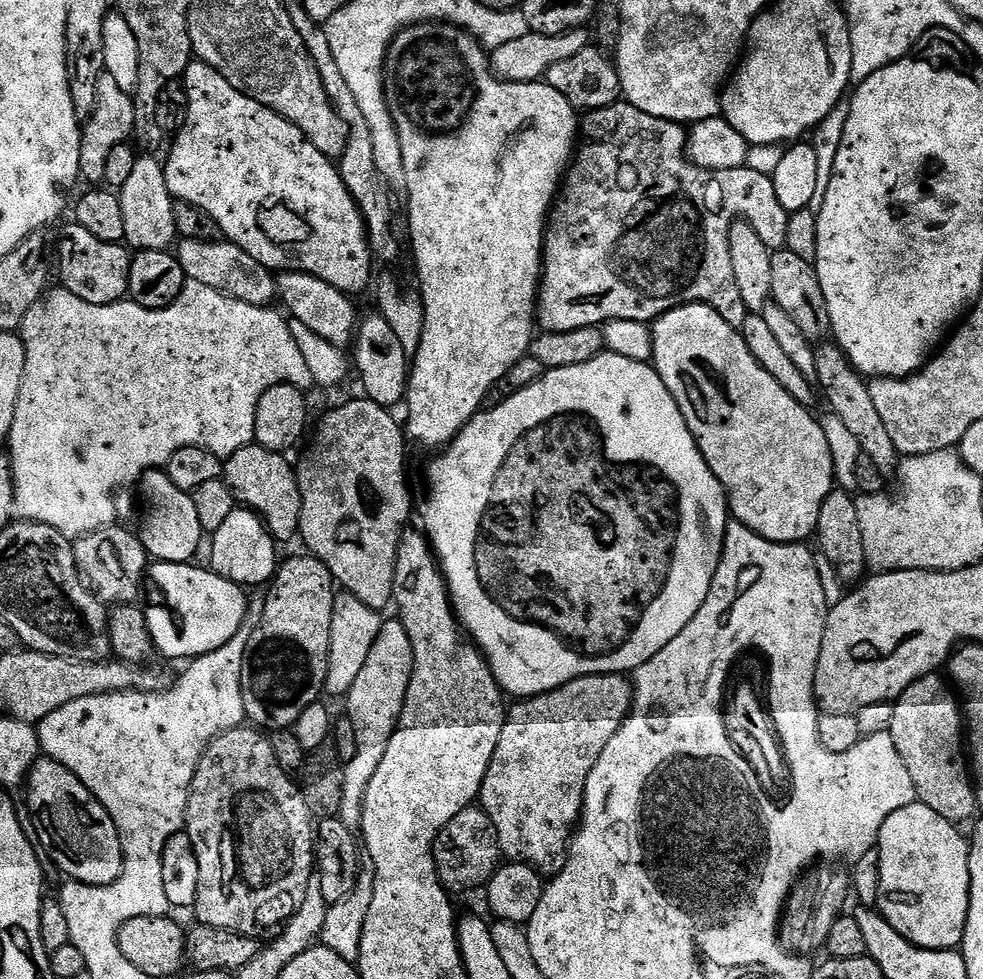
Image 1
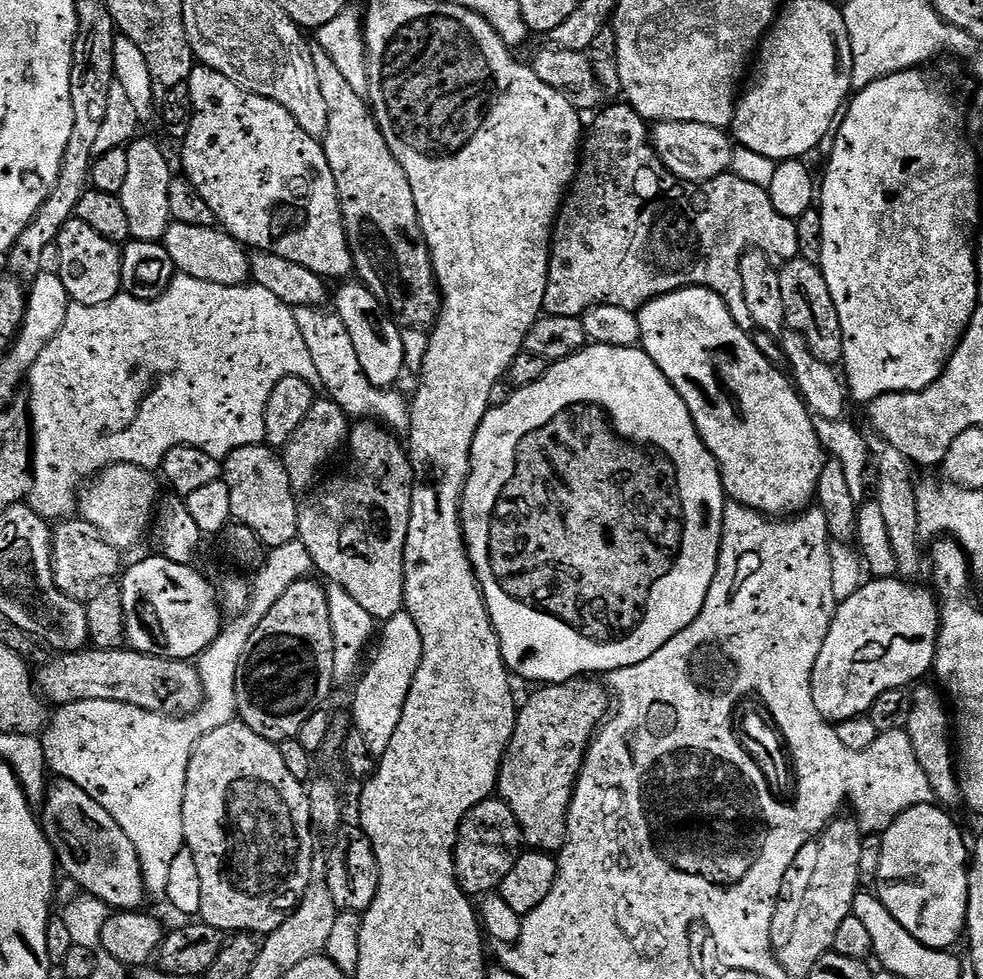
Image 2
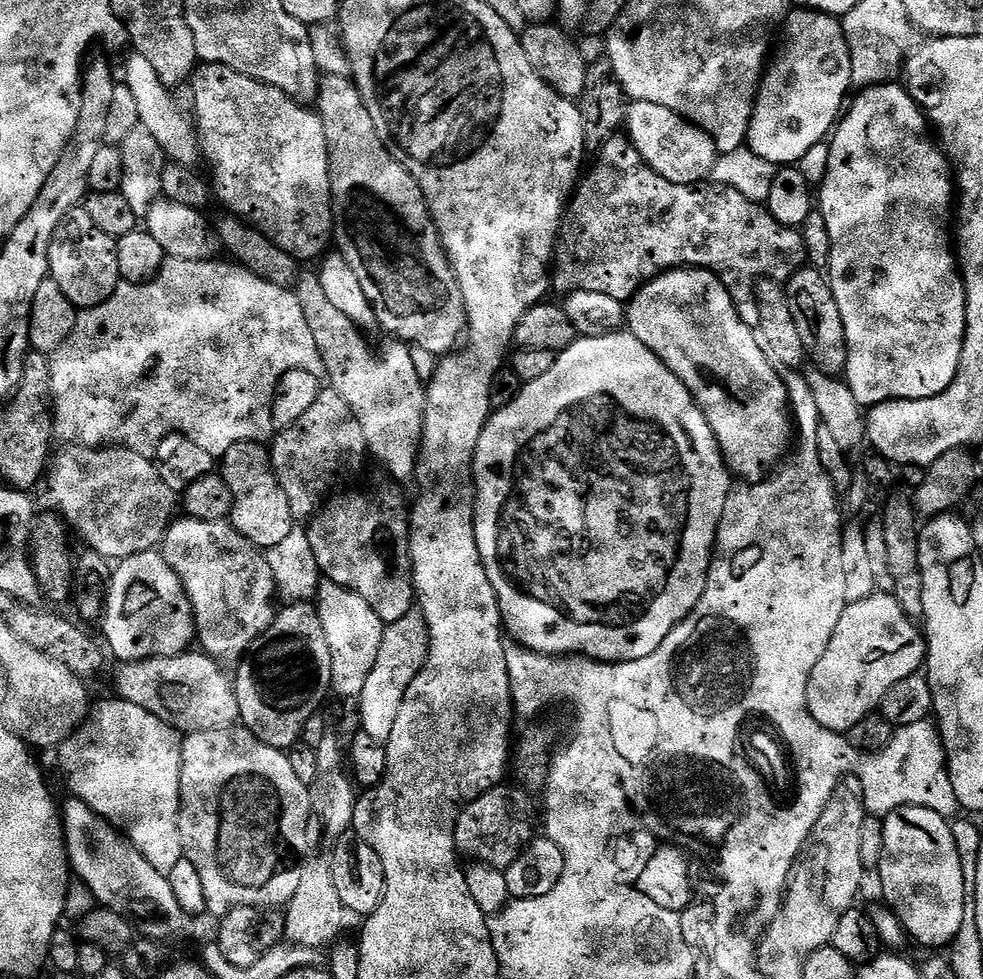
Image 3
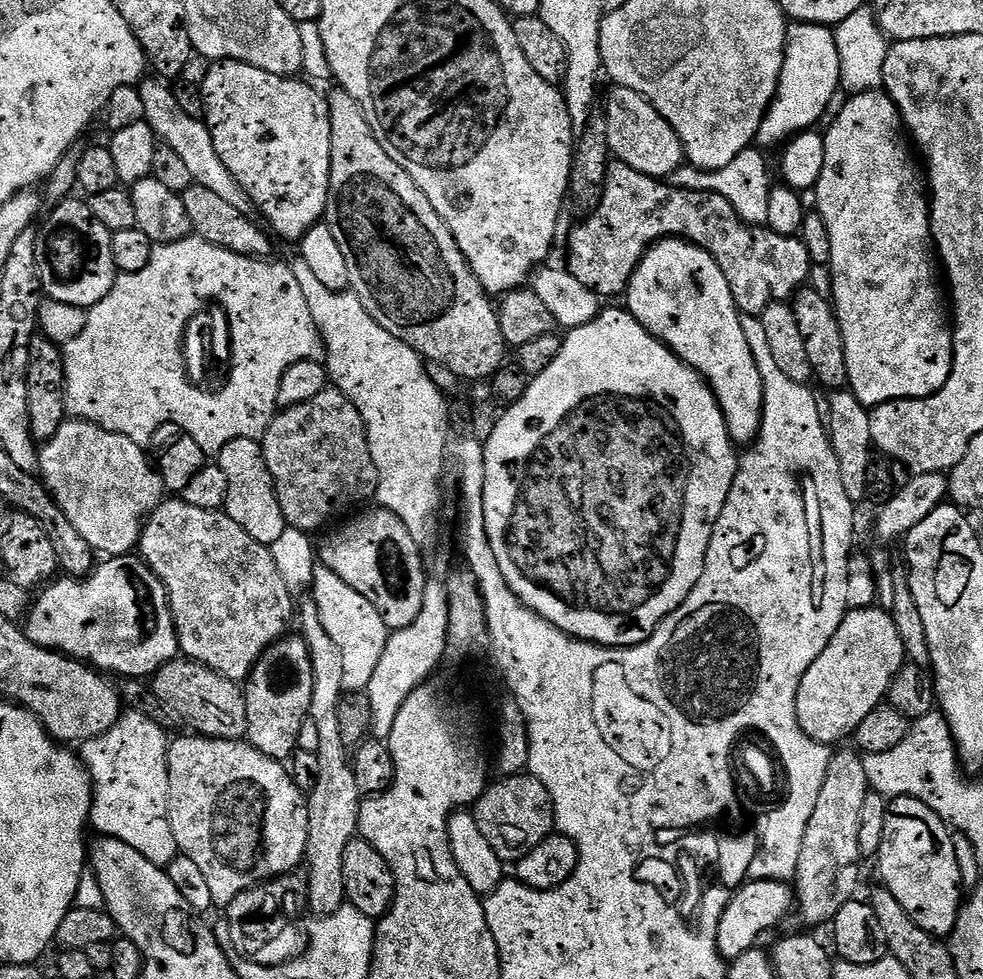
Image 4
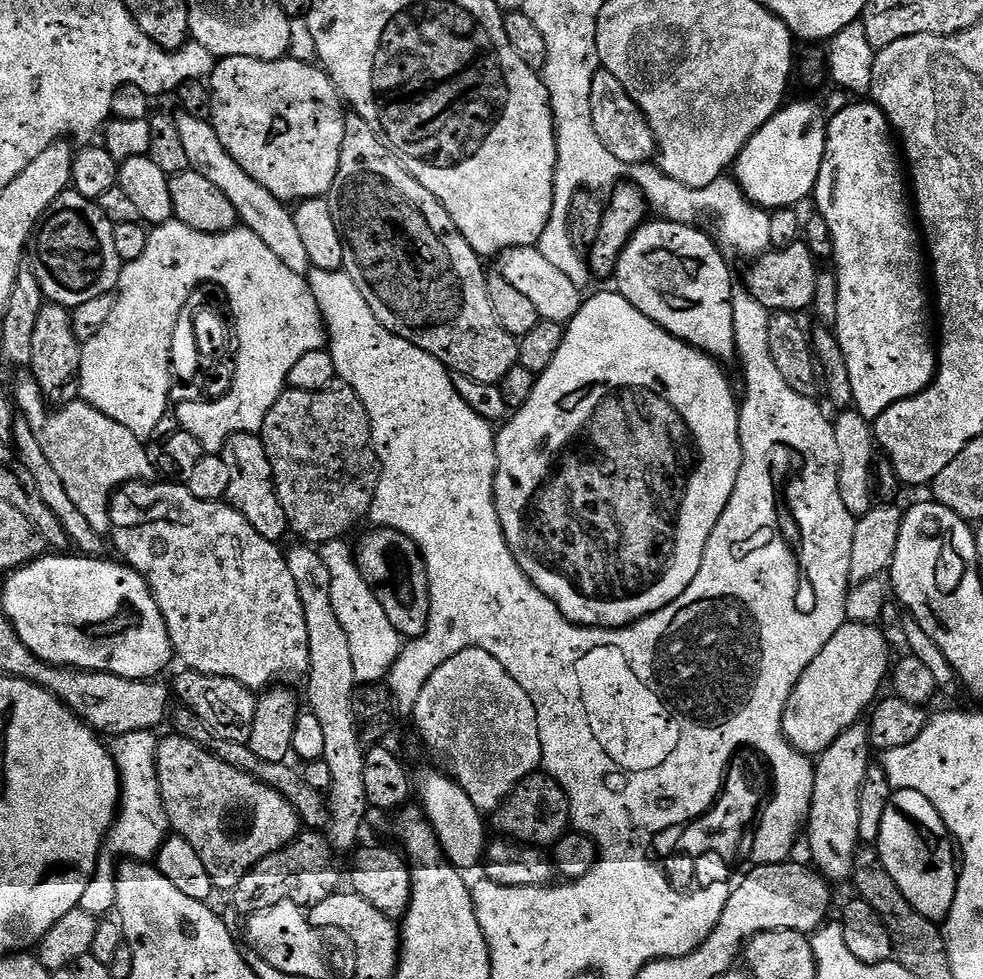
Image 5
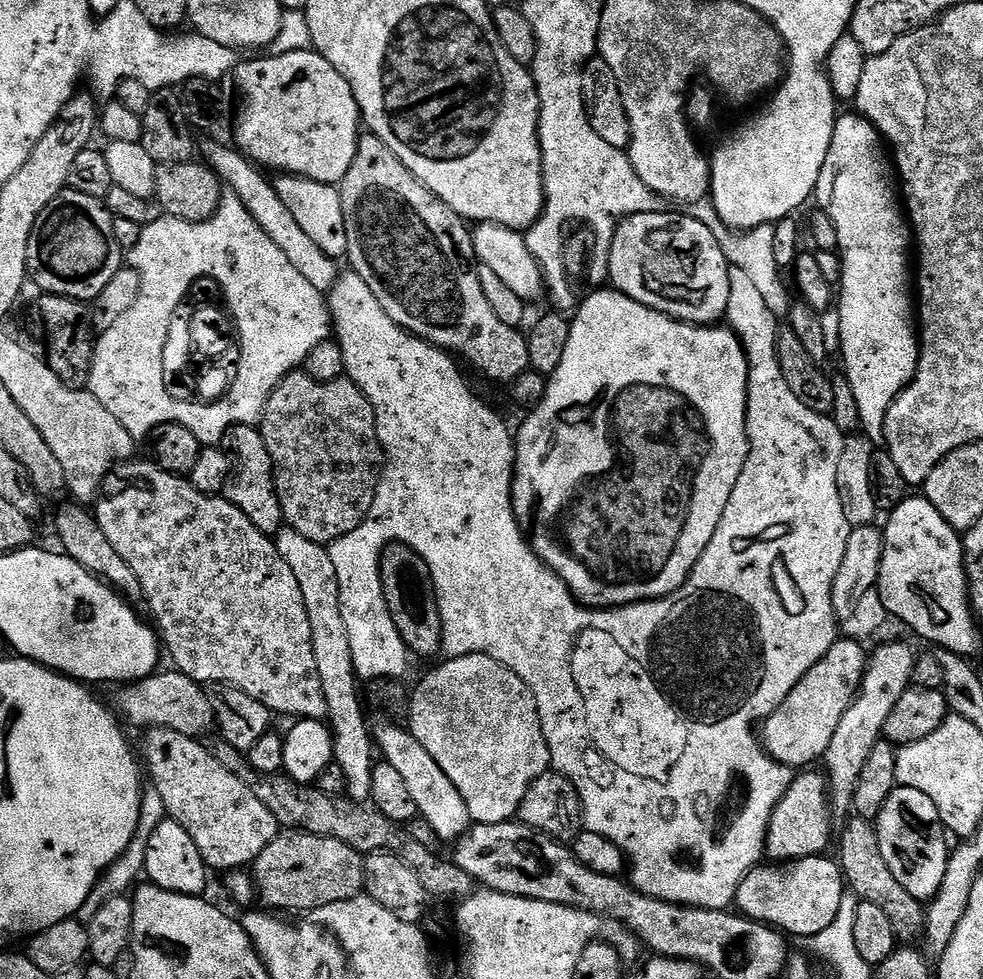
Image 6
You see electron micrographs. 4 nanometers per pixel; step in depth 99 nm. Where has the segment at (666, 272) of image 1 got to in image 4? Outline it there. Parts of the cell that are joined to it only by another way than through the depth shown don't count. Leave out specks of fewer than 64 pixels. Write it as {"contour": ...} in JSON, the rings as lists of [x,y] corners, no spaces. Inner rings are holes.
{"contour":[[[619,162],[608,165],[604,197],[600,205],[573,230],[572,237],[568,240],[566,267],[569,274],[578,278],[578,282],[582,282],[582,286],[590,286],[590,290],[597,292],[601,298],[623,297],[628,291],[628,283],[632,281],[634,270],[640,265],[649,248],[669,238],[679,238],[687,240],[690,244],[698,244],[702,250],[711,254],[714,262],[718,262],[722,274],[726,274],[726,282],[730,282],[734,302],[745,316],[760,317],[766,306],[791,301],[796,293],[808,284],[808,276],[812,273],[813,262],[810,254],[804,241],[795,235],[783,236],[767,226],[746,223],[734,210],[732,203],[722,198],[722,194],[675,188],[671,184],[660,183],[651,176],[644,176],[638,170]]]}

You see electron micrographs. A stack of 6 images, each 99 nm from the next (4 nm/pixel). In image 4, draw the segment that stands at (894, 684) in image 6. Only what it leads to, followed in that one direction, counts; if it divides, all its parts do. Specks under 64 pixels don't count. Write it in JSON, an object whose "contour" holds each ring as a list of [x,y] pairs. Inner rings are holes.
{"contour":[[[837,751],[832,757],[826,782],[822,782],[822,791],[818,794],[818,806],[810,814],[810,826],[806,826],[806,838],[802,838],[802,850],[798,854],[798,870],[794,877],[794,904],[800,916],[808,924],[827,925],[857,895],[856,887],[860,884],[860,863],[862,857],[858,850],[858,830],[862,822],[862,802],[870,790],[866,778],[864,756],[859,751]]]}

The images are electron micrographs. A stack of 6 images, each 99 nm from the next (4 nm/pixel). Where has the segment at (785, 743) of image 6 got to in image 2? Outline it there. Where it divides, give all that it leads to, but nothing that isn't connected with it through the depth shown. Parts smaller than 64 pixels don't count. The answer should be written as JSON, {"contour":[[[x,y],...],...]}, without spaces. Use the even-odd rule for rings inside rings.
{"contour":[[[872,578],[869,581],[869,584],[868,581],[861,583],[859,591],[850,594],[850,598],[837,603],[826,642],[822,642],[822,650],[814,662],[812,701],[822,719],[829,722],[865,715],[869,706],[886,694],[886,690],[915,685],[920,682],[915,680],[933,671],[936,662],[936,635],[940,632],[937,597],[927,587],[915,588],[912,585],[915,583],[900,578]]]}

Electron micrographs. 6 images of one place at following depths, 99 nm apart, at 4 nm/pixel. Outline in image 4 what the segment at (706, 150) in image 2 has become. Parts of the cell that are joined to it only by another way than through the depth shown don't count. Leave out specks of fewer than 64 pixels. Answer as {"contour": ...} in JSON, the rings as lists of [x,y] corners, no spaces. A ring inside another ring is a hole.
{"contour":[[[613,87],[608,96],[608,109],[602,118],[608,124],[608,150],[619,163],[638,170],[644,176],[671,178],[678,169],[685,167],[684,143],[678,138],[674,126],[654,110],[642,94],[629,88]]]}

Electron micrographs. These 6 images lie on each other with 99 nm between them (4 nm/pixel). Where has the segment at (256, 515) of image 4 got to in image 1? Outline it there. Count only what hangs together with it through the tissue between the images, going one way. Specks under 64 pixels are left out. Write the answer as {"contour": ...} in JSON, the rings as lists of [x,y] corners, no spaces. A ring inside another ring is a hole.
{"contour":[[[253,442],[224,460],[222,479],[234,494],[237,505],[255,512],[277,542],[295,541],[300,530],[300,481],[297,469],[288,465],[288,458],[287,455],[271,452]]]}

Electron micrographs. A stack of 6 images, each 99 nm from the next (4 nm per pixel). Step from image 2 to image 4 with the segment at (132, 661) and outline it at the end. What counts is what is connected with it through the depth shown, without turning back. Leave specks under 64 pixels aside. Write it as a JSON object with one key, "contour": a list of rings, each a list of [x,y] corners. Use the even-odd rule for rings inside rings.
{"contour":[[[177,658],[164,664],[154,673],[154,679],[150,687],[160,703],[172,713],[177,721],[185,720],[189,729],[195,730],[199,735],[214,740],[244,740],[248,734],[248,719],[246,718],[246,698],[241,685],[237,681],[220,676],[214,670],[210,670],[201,664],[187,658]]]}

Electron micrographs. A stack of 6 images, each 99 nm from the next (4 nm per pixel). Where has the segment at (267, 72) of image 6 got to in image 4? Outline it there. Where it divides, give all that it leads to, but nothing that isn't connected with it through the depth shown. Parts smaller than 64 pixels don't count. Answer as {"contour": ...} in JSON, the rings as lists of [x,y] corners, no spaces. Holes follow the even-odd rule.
{"contour":[[[217,60],[207,65],[208,73],[205,74],[204,80],[202,79],[202,91],[204,94],[204,114],[203,119],[206,121],[210,134],[214,138],[214,150],[218,150],[218,158],[222,158],[222,162],[226,162],[226,170],[230,170],[230,174],[234,174],[234,178],[240,183],[240,188],[246,190],[246,194],[252,200],[252,207],[257,213],[261,212],[264,215],[263,223],[267,225],[269,229],[277,237],[281,236],[284,240],[292,240],[292,242],[299,242],[305,234],[312,229],[315,224],[321,223],[324,219],[324,212],[328,209],[328,187],[330,186],[330,110],[328,109],[328,97],[322,91],[319,92],[319,87],[313,86],[307,79],[304,78],[293,78],[291,76],[279,76],[278,74],[266,74],[266,70],[258,70],[258,66],[250,66],[246,62],[238,62],[237,60]]]}

